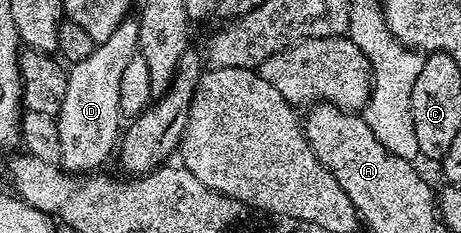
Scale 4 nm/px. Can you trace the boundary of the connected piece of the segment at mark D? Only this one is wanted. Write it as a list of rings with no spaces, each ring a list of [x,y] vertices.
[[[128,16],[113,31],[109,40],[98,43],[95,50],[85,60],[74,63],[67,70],[65,84],[65,100],[61,100],[61,108],[57,115],[57,132],[61,136],[61,156],[58,165],[62,169],[76,175],[84,172],[95,172],[107,157],[112,157],[117,146],[117,139],[121,134],[121,115],[119,113],[119,96],[121,94],[121,72],[125,72],[126,65],[139,49],[139,23],[134,17]]]

